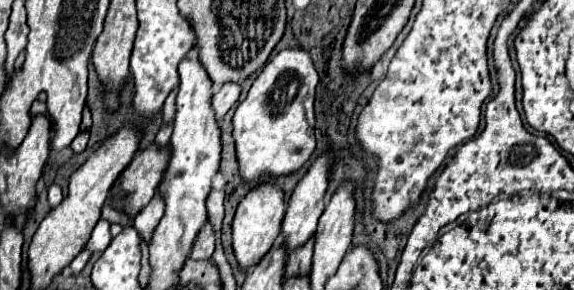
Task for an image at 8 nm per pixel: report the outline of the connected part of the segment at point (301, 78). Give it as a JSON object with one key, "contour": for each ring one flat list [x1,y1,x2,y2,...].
{"contour":[[303,48,281,50,265,64,233,116,233,138,243,180,259,182,265,174,291,174,309,160,315,150,313,100,317,82,319,74]]}

